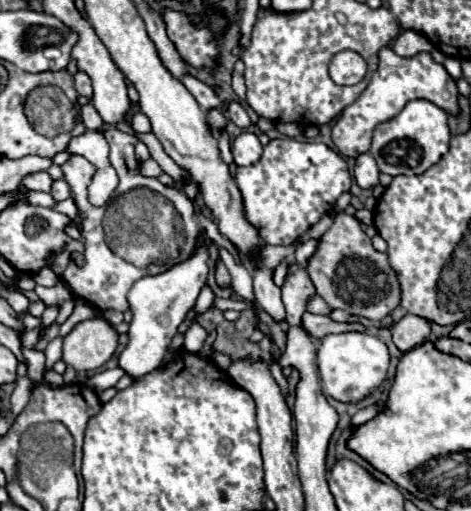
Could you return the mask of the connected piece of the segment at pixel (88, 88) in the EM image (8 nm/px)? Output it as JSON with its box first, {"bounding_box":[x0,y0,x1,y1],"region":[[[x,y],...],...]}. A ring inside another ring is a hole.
{"bounding_box":[74,73,92,99],"region":[[[76,73],[74,77],[74,89],[78,91],[78,95],[86,97],[86,99],[92,99],[92,85],[90,85],[90,77],[86,73]]]}

